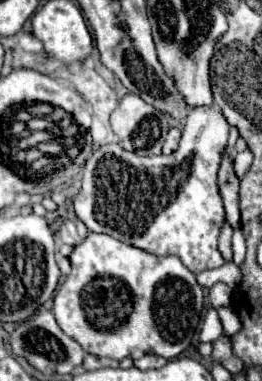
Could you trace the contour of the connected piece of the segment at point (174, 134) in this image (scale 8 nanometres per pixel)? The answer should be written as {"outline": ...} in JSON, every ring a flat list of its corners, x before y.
{"outline":[[171,128,169,134,167,134,167,140,163,144,163,154,169,154,169,152,175,152,177,146,179,146,179,138,181,138,181,132,177,128]]}

